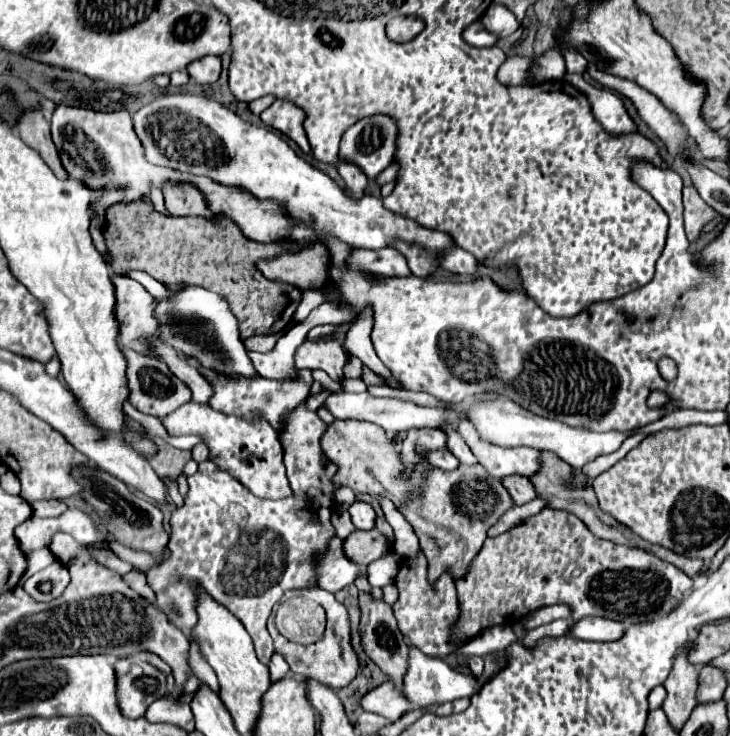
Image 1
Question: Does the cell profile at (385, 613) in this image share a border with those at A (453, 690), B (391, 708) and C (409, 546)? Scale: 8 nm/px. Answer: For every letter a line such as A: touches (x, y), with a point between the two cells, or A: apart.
A: touches (406, 666)
B: touches (395, 683)
C: apart

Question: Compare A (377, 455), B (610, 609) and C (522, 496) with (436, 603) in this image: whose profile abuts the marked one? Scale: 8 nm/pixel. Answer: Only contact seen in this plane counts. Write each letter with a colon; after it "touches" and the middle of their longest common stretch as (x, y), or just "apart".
A: touches (427, 564)
B: touches (457, 617)
C: apart

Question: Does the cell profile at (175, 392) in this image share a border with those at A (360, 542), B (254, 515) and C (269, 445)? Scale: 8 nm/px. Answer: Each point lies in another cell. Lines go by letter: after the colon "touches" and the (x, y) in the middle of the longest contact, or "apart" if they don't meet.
A: apart
B: apart
C: touches (176, 409)

